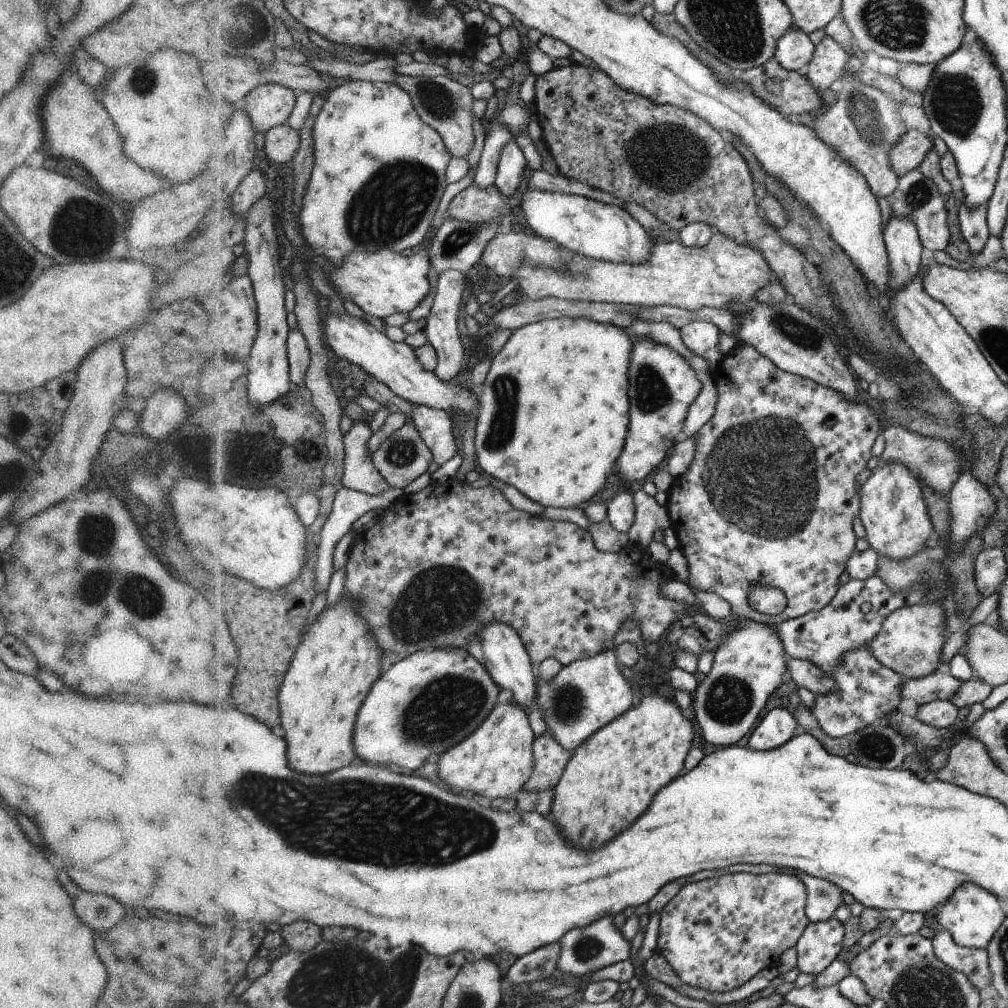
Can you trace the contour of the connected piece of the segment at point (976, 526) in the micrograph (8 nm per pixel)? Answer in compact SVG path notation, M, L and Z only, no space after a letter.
M964 471L953 485L950 496L951 541L960 548L971 534L977 532L981 538L984 524L991 519L995 503L989 491L974 478L974 472Z

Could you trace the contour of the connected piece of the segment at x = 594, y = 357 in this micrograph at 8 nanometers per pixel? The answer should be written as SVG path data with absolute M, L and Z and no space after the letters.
M560 318L560 320L542 320L514 329L503 348L495 355L492 367L486 380L482 384L482 390L477 395L477 410L474 420L474 452L476 453L477 464L480 470L486 472L494 479L504 481L506 484L514 486L520 493L536 502L542 507L554 508L575 508L580 504L587 504L592 500L602 486L608 482L608 478L614 474L614 464L618 456L622 454L624 448L624 438L628 432L628 394L626 394L626 370L628 370L628 356L633 350L632 335L630 338L626 334L630 331L618 330L616 326L608 324L596 324L590 320L572 320L572 318Z

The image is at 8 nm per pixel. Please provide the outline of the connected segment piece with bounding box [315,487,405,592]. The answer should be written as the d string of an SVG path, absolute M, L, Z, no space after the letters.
M391 487L388 491L381 493L380 495L372 495L361 491L349 490L344 488L340 493L337 494L335 500L335 506L331 513L330 519L326 522L323 530L319 533L321 537L321 543L317 546L317 592L328 591L330 584L332 584L332 578L334 578L334 554L336 554L336 548L340 544L340 540L355 528L355 525L364 517L366 514L375 511L382 511L383 509L388 510L391 506L394 506L396 502L405 496L404 490L400 488Z

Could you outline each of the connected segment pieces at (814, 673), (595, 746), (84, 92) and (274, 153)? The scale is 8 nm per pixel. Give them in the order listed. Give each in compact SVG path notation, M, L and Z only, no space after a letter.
M786 656L787 672L796 684L806 687L814 695L827 693L835 687L835 683L815 665L803 659L792 659Z
M660 694L644 696L638 706L620 714L572 752L571 760L553 789L551 808L554 818L558 818L558 826L562 830L570 830L570 838L574 838L574 842L582 842L582 846L596 846L608 838L614 838L616 832L628 828L630 822L634 822L648 808L652 796L662 786L682 772L692 740L692 724L684 718L674 700L668 700Z
M71 66L53 89L54 94L50 96L49 93L47 97L44 118L48 120L48 136L44 146L58 158L76 160L92 174L102 192L112 194L118 202L126 202L126 207L153 196L158 190L164 190L166 184L122 152L122 140L110 114L102 108L102 104L98 104L94 91L84 81L72 78L74 71Z
M290 122L267 133L265 152L277 164L287 164L300 152L300 132Z

